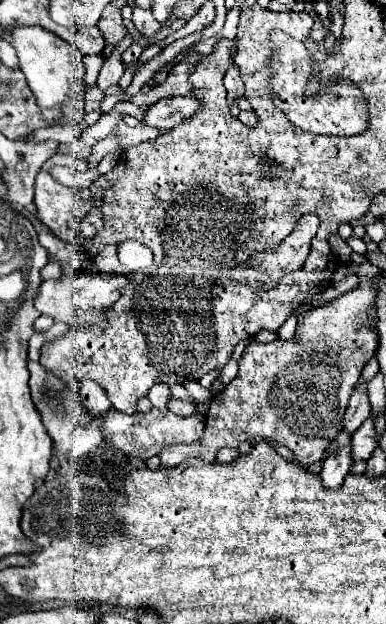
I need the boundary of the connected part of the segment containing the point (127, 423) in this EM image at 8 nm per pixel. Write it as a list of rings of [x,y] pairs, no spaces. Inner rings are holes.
[[[153,408],[151,412],[137,412],[137,414],[125,414],[125,412],[119,412],[119,410],[109,410],[105,414],[105,422],[103,422],[103,432],[105,432],[105,438],[115,444],[119,450],[131,454],[131,456],[137,456],[137,458],[151,458],[155,454],[159,454],[159,450],[167,444],[177,444],[177,442],[193,442],[197,440],[201,434],[203,434],[203,428],[205,428],[205,416],[201,414],[195,414],[195,416],[179,416],[179,414],[173,414],[171,410],[163,408]]]

